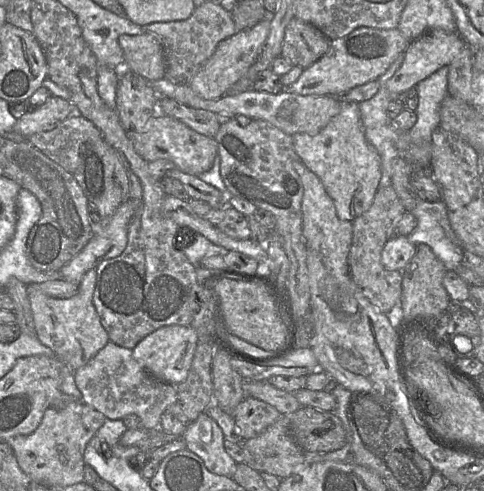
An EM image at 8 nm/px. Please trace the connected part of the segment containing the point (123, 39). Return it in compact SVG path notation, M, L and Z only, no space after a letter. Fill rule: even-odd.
M152 33L120 35L119 45L124 55L124 68L149 82L164 78L166 65L160 39Z

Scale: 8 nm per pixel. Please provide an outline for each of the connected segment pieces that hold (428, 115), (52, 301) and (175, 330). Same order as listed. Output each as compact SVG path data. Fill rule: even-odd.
M444 66L416 85L419 103L417 121L407 132L415 143L432 143L432 133L440 125L440 108L448 94L448 66Z
M96 268L87 271L78 293L71 298L50 297L41 291L38 284L27 286L37 338L72 371L87 364L110 341L93 303L96 280Z
M164 326L143 338L133 349L133 357L154 378L177 386L188 376L197 343L198 332L192 326Z

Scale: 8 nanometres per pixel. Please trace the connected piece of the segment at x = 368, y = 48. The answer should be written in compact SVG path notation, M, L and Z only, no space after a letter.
M359 27L348 35L331 40L327 53L303 69L299 78L285 90L298 95L339 95L369 81L377 80L404 53L410 40L397 29Z

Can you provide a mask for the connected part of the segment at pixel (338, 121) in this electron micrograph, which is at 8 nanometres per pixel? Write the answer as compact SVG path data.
M341 103L340 112L316 135L292 135L298 158L322 182L333 200L338 217L353 222L372 205L381 179L381 158L367 141L359 103Z

